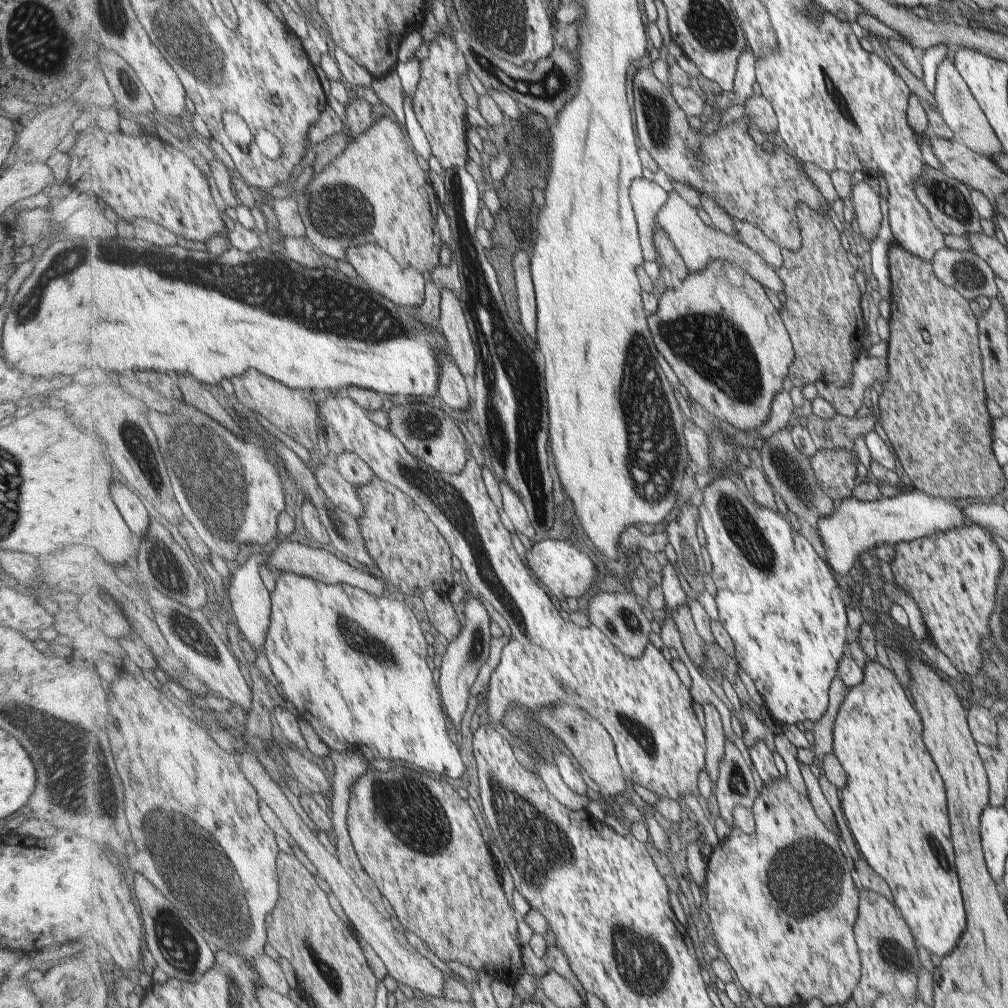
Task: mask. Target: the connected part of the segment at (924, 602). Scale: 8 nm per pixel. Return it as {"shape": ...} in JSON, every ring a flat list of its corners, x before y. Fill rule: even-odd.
{"shape":[[971,524,937,531,922,539,893,545,896,556,889,565,894,583,908,592,917,603,927,628,928,639,947,656,957,672,969,676,981,668,979,642,990,634,987,630,987,618,993,610,997,576,1001,570,1001,555,992,538,990,533]]}

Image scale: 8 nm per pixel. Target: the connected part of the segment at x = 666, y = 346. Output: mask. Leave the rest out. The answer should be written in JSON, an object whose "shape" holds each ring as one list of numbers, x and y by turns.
{"shape":[[713,261,703,272,690,272,687,278,675,281,671,290,667,292,667,296,661,296,661,308,657,314,650,313,648,320,650,329,652,330,655,344,659,348,659,352,665,356,665,360,671,366,674,374,678,377,680,384,686,386,686,390,690,396,699,403,707,412,715,415,721,422,728,424,733,429,738,428,747,433,754,433,755,428,759,428,768,419,769,404,771,398,781,390,781,382,787,376,787,368,791,368,791,360,793,360,793,352,791,352,791,342,787,338,787,332,783,328,783,323,777,310,773,308,773,304,769,302,769,298,765,296,765,290,756,280,751,278,749,273,734,263,728,261]]}

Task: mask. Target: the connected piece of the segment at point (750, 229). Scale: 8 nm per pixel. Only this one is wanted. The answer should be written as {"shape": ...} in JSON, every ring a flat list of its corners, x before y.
{"shape":[[734,220,736,227,736,236,747,246,751,247,764,261,774,270,778,270,783,266,781,248,772,240,769,240,756,226,750,222]]}

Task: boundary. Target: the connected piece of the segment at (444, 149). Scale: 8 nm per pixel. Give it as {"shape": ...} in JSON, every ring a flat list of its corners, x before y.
{"shape":[[443,31,429,46,429,55,422,61,420,81,413,98,413,110,429,140,432,154,445,170,469,168,472,154,469,146,467,101,460,87,462,76,470,69,466,54]]}

